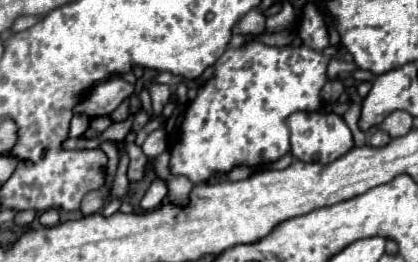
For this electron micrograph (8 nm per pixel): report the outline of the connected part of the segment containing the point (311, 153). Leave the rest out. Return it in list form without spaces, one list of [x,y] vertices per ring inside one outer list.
[[[297,111],[287,117],[287,127],[291,131],[291,155],[305,163],[331,163],[353,147],[353,135],[343,117],[337,113]]]

